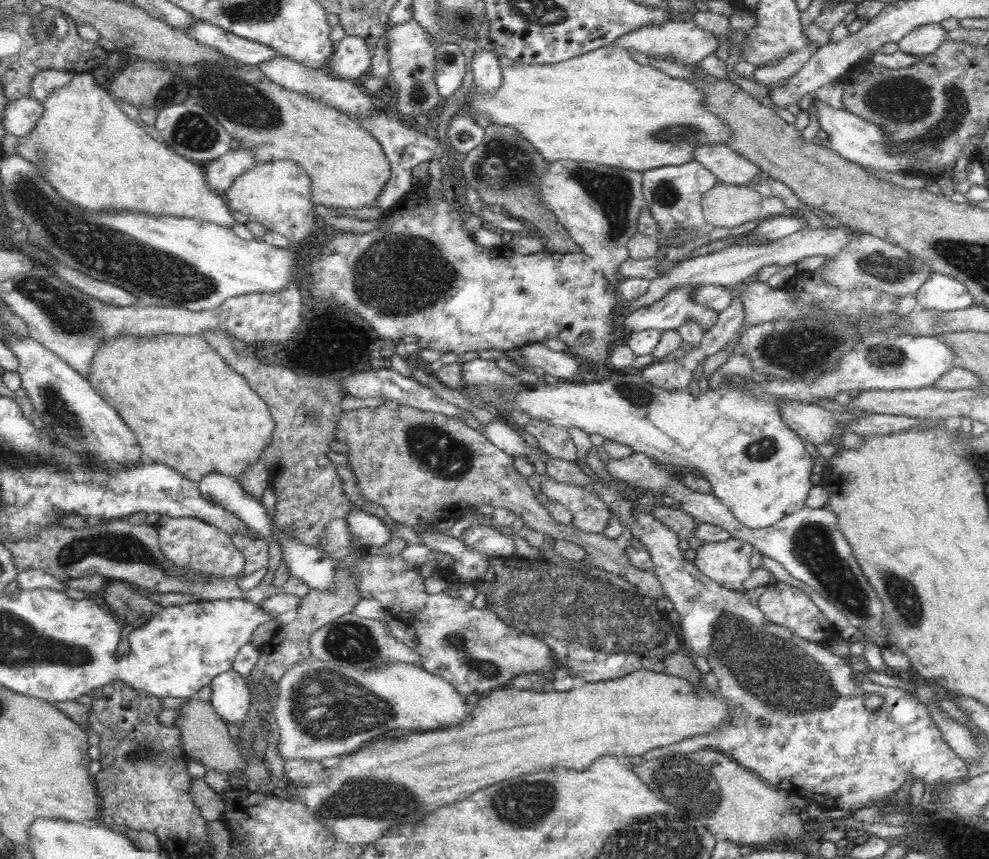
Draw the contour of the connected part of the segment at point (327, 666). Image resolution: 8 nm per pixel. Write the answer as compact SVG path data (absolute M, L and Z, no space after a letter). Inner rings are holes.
M310 656L289 666L278 683L279 697L274 706L280 727L277 748L278 754L286 758L322 760L345 756L378 734L396 728L446 728L462 722L470 710L465 696L448 681L428 672L423 665L402 661L361 669L347 662ZM342 718L348 722L342 722Z

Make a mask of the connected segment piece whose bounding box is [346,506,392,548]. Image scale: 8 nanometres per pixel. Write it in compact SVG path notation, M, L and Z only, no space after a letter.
M356 508L348 516L346 521L350 523L350 529L359 538L359 544L365 548L386 546L390 542L390 528L379 517L374 515L366 515L363 511Z

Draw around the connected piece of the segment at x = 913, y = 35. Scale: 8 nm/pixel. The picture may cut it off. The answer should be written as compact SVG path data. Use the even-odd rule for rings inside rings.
M926 24L917 27L902 40L899 40L899 50L910 55L932 54L947 38L947 31L941 24Z

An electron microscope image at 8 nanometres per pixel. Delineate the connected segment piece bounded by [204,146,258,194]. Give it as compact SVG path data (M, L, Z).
M239 146L237 150L230 149L226 154L220 156L220 158L211 160L204 168L205 176L208 182L208 185L218 193L224 194L232 186L232 183L238 176L246 173L248 170L257 166L258 160L256 153L252 149L246 149L242 146Z

